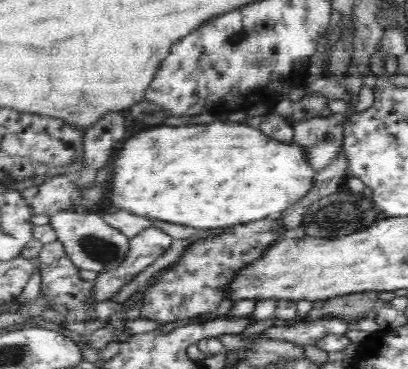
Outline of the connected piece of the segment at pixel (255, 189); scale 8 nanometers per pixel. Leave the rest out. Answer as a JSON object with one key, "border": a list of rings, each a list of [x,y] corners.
{"border":[[[208,123],[208,125],[182,125],[182,127],[154,127],[150,131],[140,131],[128,138],[120,151],[114,157],[112,163],[112,171],[110,171],[110,203],[122,211],[146,217],[152,222],[172,223],[176,226],[193,227],[198,230],[216,229],[216,227],[233,228],[236,225],[244,225],[250,221],[258,221],[258,219],[266,219],[270,213],[278,213],[284,211],[286,207],[290,207],[292,203],[296,203],[300,197],[306,195],[306,191],[312,185],[312,179],[315,178],[314,170],[310,168],[302,149],[294,144],[280,145],[276,141],[270,141],[268,137],[264,137],[258,128],[246,127],[246,125],[234,125],[234,123]]]}

